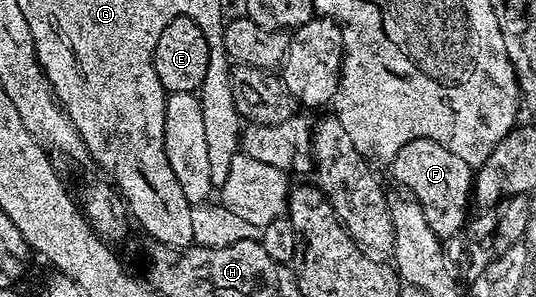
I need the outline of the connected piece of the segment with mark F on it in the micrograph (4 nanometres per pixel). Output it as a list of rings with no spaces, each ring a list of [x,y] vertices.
[[[416,138],[408,142],[408,146],[400,146],[400,150],[389,161],[388,168],[398,184],[403,184],[405,191],[424,210],[424,218],[428,226],[440,238],[454,236],[468,219],[470,204],[472,205],[472,165],[464,162],[464,158],[456,158],[448,146],[436,142],[432,138]]]

